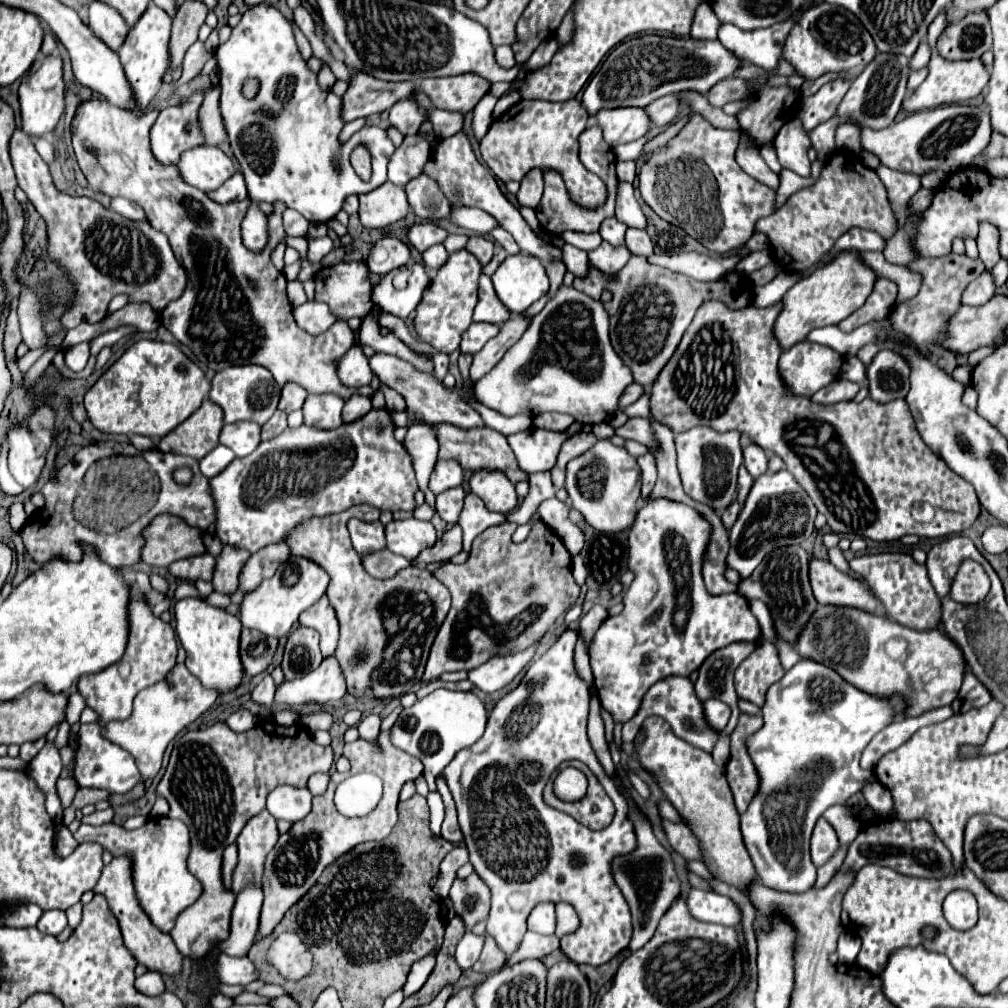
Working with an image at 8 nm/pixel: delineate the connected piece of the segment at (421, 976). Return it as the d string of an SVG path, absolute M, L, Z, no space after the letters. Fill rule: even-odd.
M435 954L425 956L423 960L417 960L417 962L413 964L413 968L411 968L409 976L407 976L405 996L415 994L415 992L425 984L425 980L427 980L427 978L429 978L429 974L433 972L433 968L435 968Z

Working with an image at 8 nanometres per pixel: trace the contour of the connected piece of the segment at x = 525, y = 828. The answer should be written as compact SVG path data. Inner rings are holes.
M567 630L539 660L531 664L523 682L497 702L489 714L485 734L469 748L463 748L439 774L453 794L459 826L469 850L471 864L479 878L491 890L491 912L487 918L487 932L497 940L499 948L509 956L521 944L527 930L527 916L531 908L541 900L569 902L581 920L581 930L567 936L567 956L575 964L605 964L631 940L631 914L629 906L613 880L611 862L615 856L629 854L637 848L637 836L629 818L625 798L617 792L613 780L603 772L587 738L587 712L589 712L589 688L581 680L573 664L577 632ZM565 760L581 760L597 776L607 796L617 806L613 824L603 830L592 831L573 820L571 816L547 806L543 802L543 788L551 772ZM575 856L585 858L585 868L575 868L571 860Z

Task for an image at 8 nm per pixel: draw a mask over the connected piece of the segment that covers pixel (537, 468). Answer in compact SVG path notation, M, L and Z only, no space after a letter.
M527 428L523 432L507 436L507 442L517 456L519 466L527 474L533 474L551 470L555 466L559 450L567 438L569 438L567 432Z

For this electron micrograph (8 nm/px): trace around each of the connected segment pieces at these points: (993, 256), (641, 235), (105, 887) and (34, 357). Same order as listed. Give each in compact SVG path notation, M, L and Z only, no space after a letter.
M981 224L977 246L979 246L979 256L985 264L985 268L991 270L1001 258L999 256L999 232L997 232L997 228L991 224Z
M629 228L625 234L625 244L631 250L631 254L637 254L637 256L651 256L653 254L653 242L645 230Z
M127 856L113 858L111 864L107 864L103 868L103 874L93 890L107 898L111 912L119 920L119 926L121 926L121 932L125 938L125 946L135 954L139 964L145 964L149 970L155 970L161 974L171 974L171 976L181 972L183 956L175 948L171 936L167 932L159 932L159 928L155 928L151 924L151 920L147 920L143 908L139 908L139 900L135 900L135 886L131 880L131 860L127 860Z
M47 345L38 349L29 350L24 356L19 358L18 366L23 375L44 354L45 350L47 350Z

